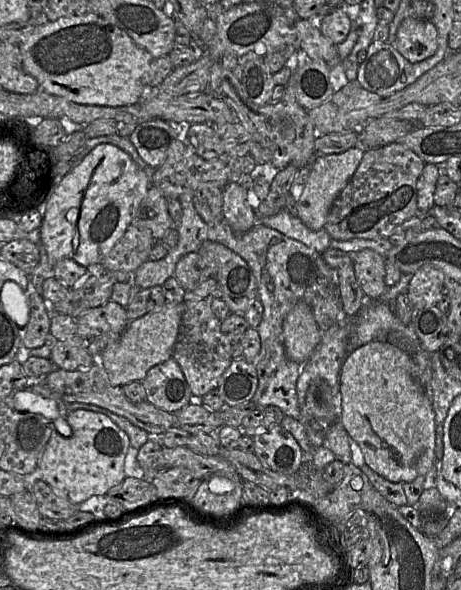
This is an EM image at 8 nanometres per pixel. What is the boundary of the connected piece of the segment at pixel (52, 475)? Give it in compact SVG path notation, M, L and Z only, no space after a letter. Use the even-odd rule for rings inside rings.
M72 410L65 419L72 434L63 437L53 431L39 459L43 480L58 496L72 503L82 503L93 496L105 495L125 478L129 436L109 417L94 411Z

